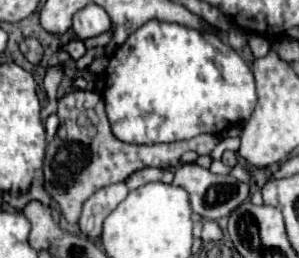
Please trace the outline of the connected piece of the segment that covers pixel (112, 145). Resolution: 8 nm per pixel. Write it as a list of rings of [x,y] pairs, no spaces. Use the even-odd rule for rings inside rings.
[[[72,91],[58,101],[58,117],[60,117],[60,131],[58,137],[68,147],[78,149],[50,149],[52,153],[44,159],[44,187],[50,197],[60,205],[60,211],[68,223],[76,223],[82,211],[84,201],[96,193],[98,189],[126,181],[134,171],[144,167],[158,167],[158,169],[172,169],[180,165],[180,157],[186,151],[196,151],[198,155],[210,155],[210,151],[218,145],[218,135],[200,135],[188,141],[176,143],[162,143],[162,145],[130,145],[122,143],[114,137],[104,101],[100,95],[92,91]]]

